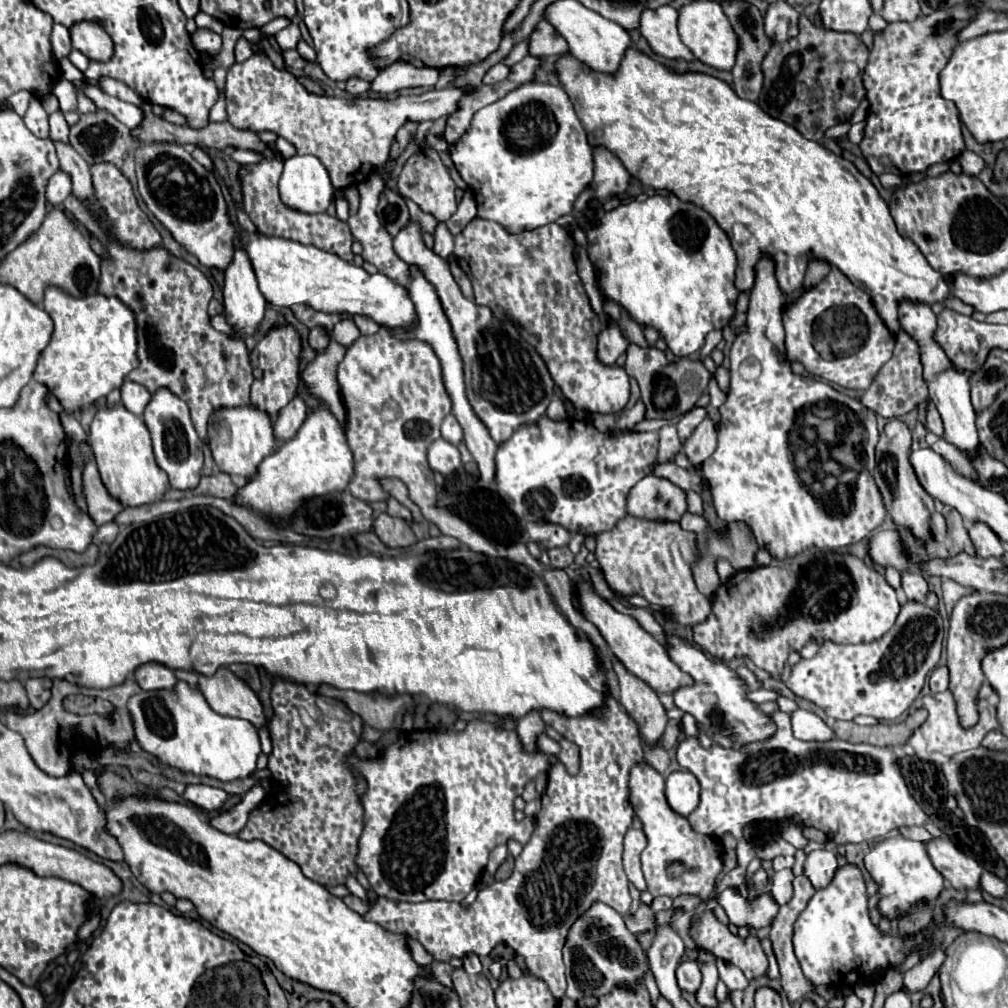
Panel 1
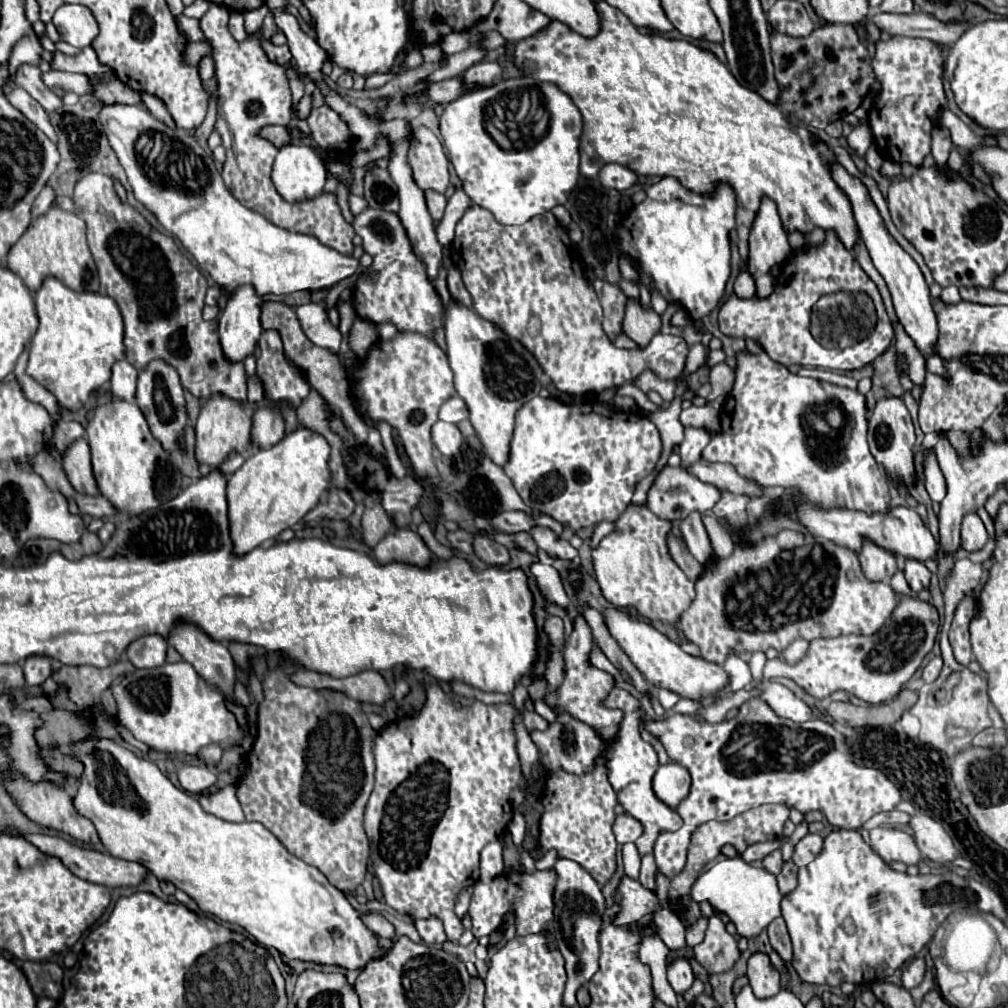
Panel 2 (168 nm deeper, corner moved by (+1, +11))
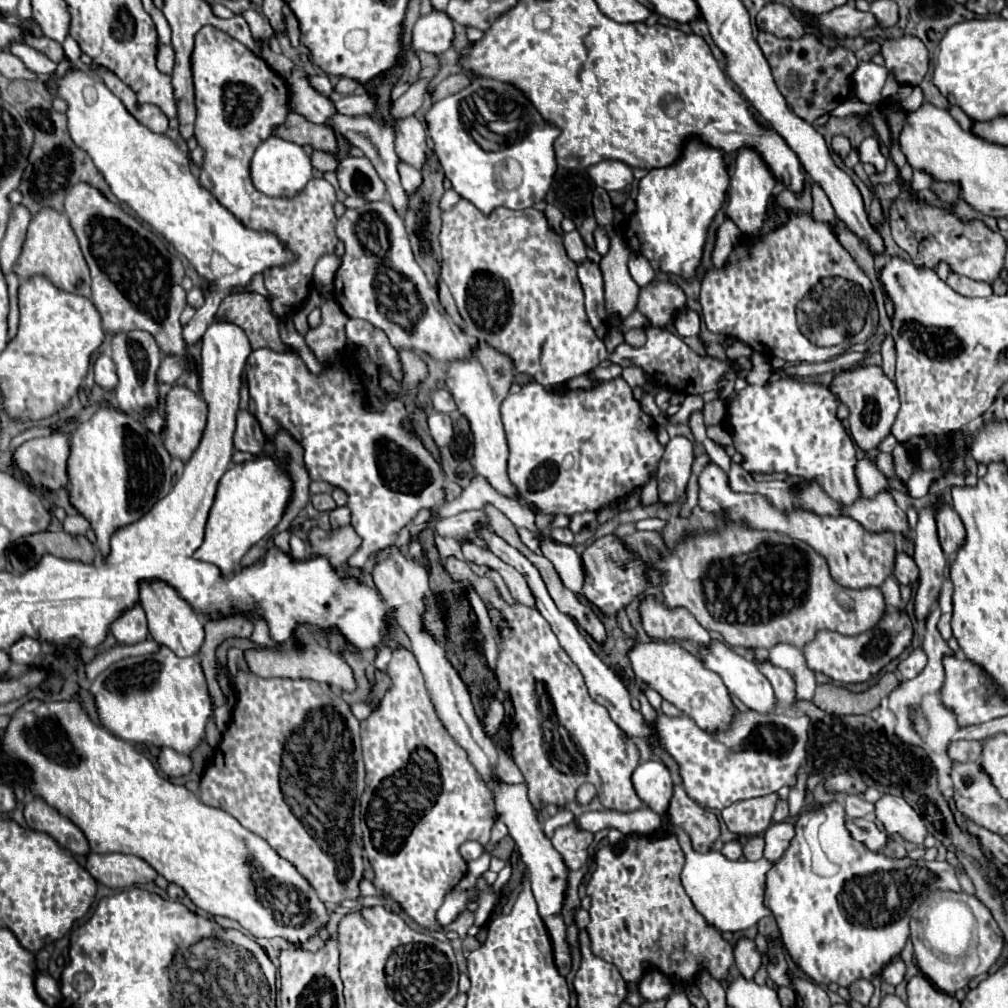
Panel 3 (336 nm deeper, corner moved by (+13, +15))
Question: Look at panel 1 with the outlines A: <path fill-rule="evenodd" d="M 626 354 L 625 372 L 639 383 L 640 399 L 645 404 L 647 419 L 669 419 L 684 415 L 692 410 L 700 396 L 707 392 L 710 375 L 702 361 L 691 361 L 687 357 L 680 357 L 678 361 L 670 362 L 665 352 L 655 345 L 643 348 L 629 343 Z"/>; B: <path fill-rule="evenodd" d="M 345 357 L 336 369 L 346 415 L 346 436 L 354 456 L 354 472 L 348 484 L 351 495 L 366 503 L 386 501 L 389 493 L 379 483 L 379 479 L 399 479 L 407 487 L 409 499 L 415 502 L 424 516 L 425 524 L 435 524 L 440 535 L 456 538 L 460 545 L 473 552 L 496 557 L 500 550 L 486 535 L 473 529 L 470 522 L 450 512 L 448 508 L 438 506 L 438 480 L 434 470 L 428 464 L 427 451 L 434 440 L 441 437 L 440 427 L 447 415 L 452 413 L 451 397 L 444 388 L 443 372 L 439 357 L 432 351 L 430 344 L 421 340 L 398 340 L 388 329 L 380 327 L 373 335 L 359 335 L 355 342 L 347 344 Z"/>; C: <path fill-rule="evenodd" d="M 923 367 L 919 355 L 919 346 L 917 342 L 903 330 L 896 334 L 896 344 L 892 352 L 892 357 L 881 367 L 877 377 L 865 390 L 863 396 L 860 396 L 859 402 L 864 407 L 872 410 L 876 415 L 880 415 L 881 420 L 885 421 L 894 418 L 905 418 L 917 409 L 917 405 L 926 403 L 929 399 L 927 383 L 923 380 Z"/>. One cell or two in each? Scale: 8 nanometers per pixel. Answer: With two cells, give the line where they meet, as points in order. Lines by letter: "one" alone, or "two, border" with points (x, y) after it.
A: one
B: one
C: one

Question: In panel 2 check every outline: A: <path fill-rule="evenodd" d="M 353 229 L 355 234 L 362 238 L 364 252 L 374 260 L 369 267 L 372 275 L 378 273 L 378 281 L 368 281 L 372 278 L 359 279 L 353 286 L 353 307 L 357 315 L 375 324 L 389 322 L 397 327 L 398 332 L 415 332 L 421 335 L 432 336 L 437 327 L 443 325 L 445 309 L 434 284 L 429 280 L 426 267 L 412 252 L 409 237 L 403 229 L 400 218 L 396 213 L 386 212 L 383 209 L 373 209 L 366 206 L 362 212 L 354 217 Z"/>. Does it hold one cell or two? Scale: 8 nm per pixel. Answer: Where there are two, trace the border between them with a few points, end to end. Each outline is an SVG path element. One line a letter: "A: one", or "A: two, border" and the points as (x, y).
A: one

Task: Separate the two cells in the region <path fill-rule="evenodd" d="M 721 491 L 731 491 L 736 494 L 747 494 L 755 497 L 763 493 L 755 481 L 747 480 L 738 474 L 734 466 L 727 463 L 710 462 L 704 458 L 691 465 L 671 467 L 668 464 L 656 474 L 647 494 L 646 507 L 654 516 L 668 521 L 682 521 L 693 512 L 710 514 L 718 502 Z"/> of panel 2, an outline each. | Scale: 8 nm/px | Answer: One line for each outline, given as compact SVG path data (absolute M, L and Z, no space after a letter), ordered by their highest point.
M704 458L685 467L690 476L703 483L714 485L720 491L731 491L736 494L747 494L755 497L763 493L755 481L747 480L738 474L734 466L727 463L710 462Z
M668 464L656 474L647 494L646 507L654 516L668 521L682 521L693 512L710 514L711 509L718 502L721 491L714 485L703 483L696 477L690 476L682 466L671 467Z

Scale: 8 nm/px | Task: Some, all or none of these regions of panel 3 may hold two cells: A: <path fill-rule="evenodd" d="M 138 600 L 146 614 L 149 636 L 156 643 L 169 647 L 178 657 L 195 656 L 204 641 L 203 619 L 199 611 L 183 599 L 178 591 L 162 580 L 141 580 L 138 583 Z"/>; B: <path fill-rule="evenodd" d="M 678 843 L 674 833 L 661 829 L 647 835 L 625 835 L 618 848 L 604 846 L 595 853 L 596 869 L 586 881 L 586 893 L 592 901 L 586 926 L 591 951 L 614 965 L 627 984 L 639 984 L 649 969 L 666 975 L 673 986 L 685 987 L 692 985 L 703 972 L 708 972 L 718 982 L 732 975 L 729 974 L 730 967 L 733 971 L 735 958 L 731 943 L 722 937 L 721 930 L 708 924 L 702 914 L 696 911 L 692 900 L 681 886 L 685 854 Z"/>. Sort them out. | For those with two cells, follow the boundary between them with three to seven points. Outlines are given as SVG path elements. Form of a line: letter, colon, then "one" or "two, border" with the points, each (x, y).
A: one
B: one

